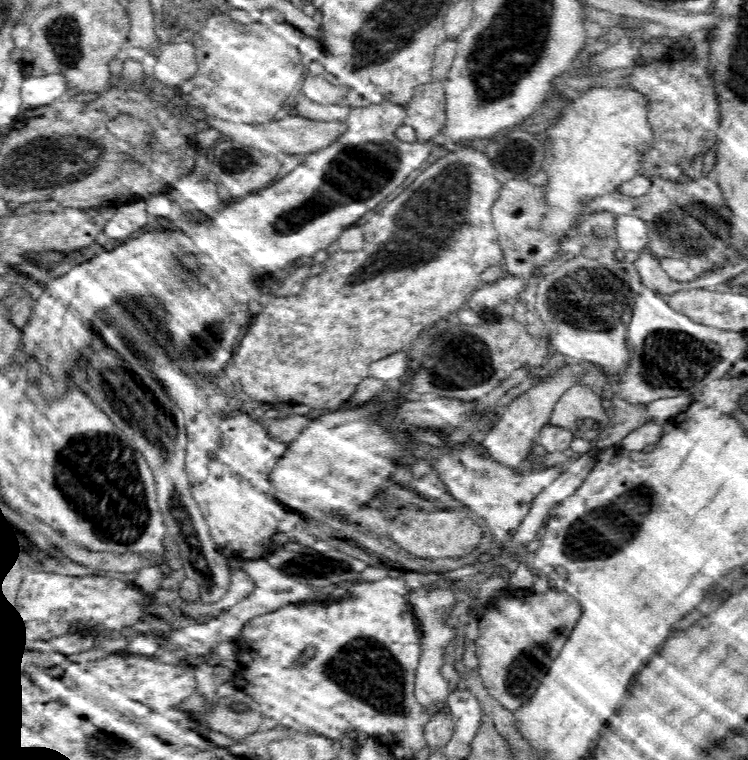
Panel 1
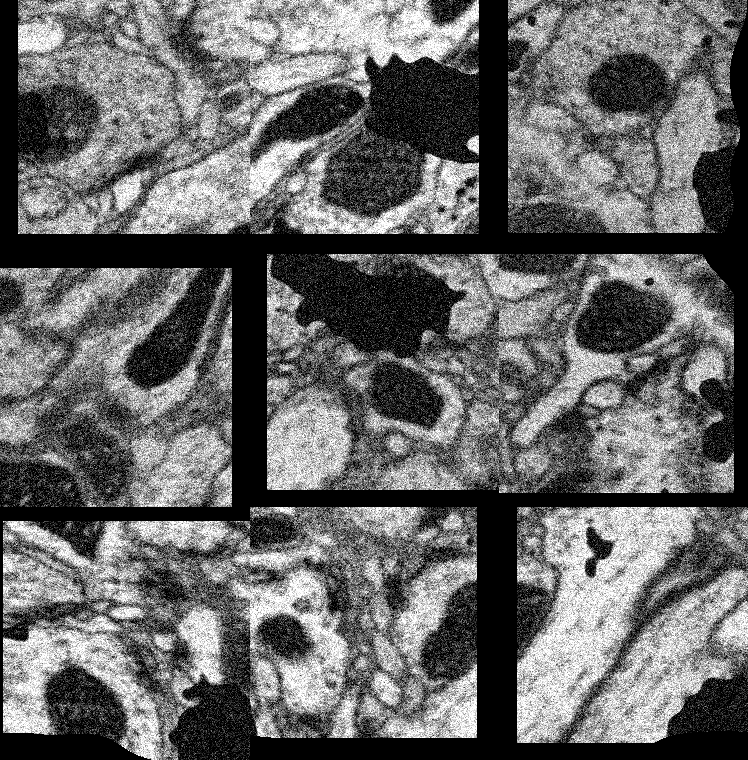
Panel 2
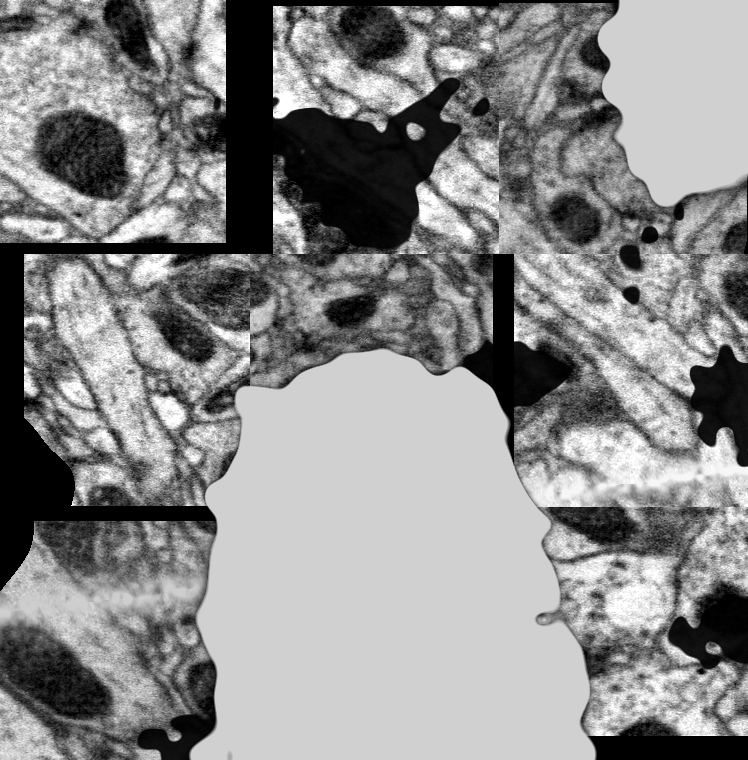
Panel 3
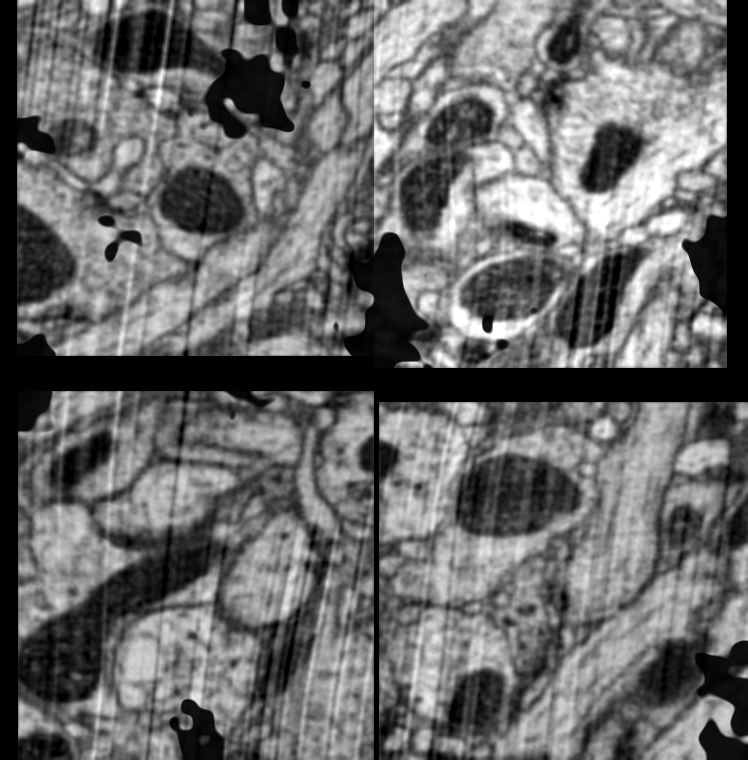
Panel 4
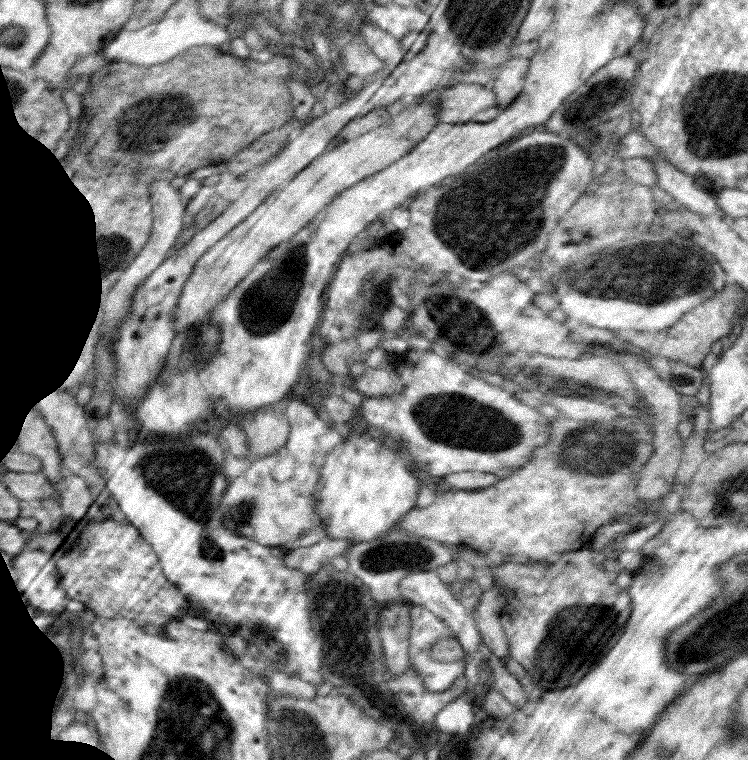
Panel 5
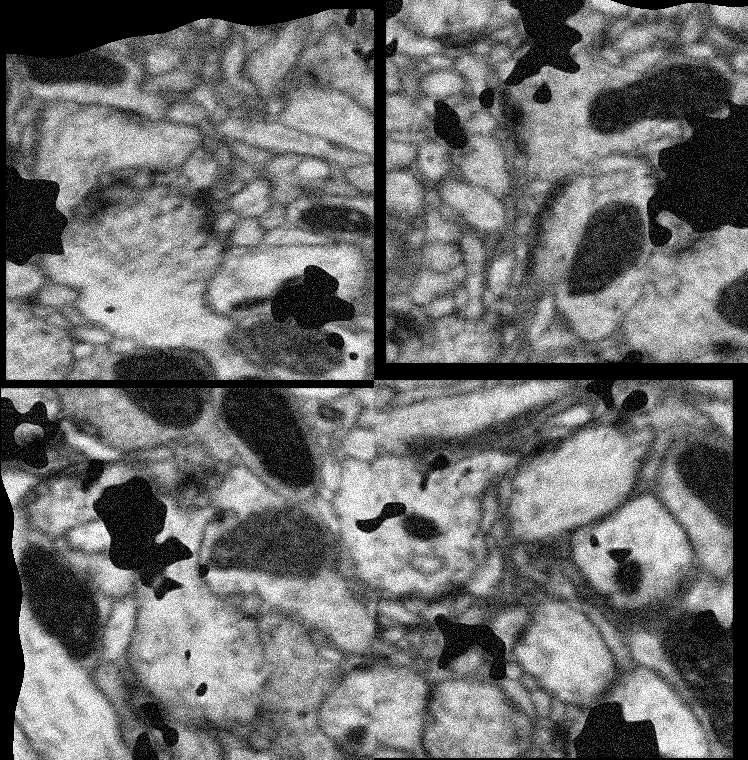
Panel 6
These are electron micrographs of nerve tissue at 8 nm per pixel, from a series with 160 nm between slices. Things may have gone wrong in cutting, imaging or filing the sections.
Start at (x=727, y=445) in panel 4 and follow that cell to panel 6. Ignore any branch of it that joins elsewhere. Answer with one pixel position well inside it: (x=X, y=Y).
(x=94, y=536)

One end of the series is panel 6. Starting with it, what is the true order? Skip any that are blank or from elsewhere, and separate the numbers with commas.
6, 4, 3, 5, 2, 1

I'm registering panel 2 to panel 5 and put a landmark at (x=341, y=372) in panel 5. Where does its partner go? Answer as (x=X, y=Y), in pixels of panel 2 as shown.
(x=273, y=353)

